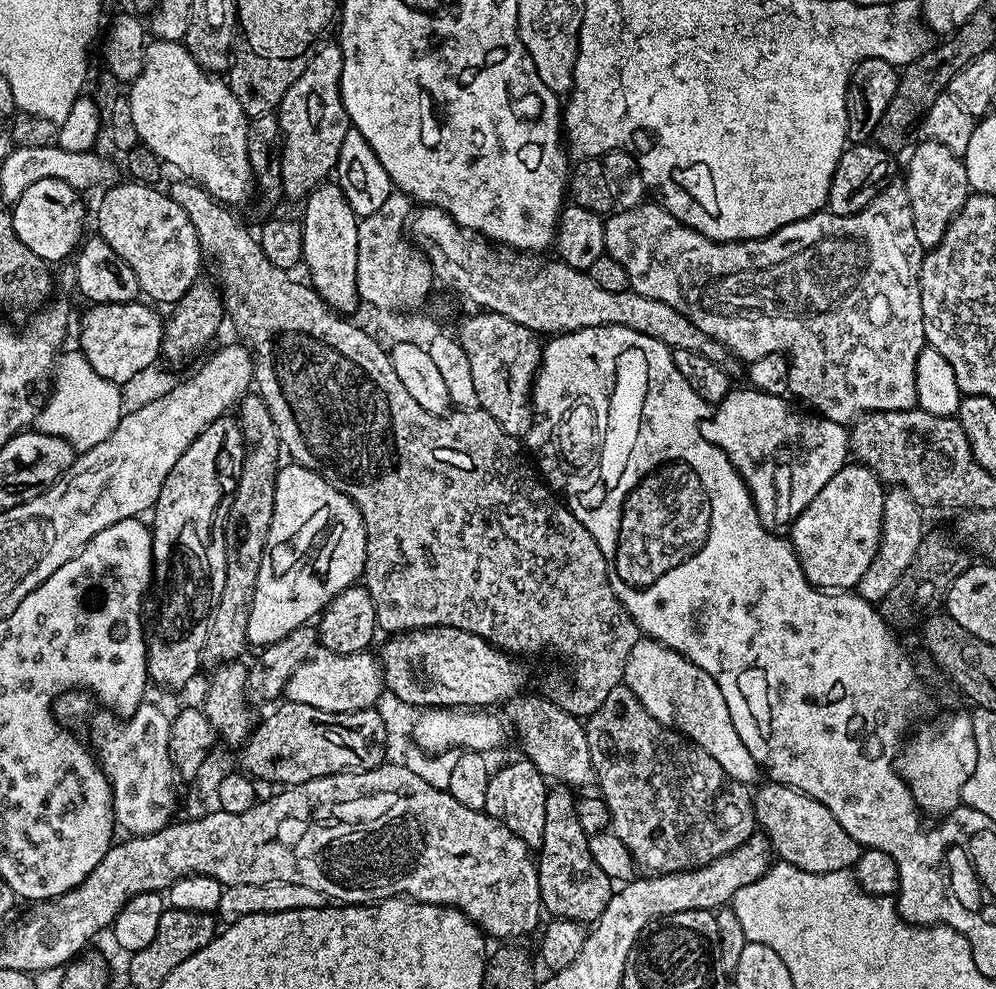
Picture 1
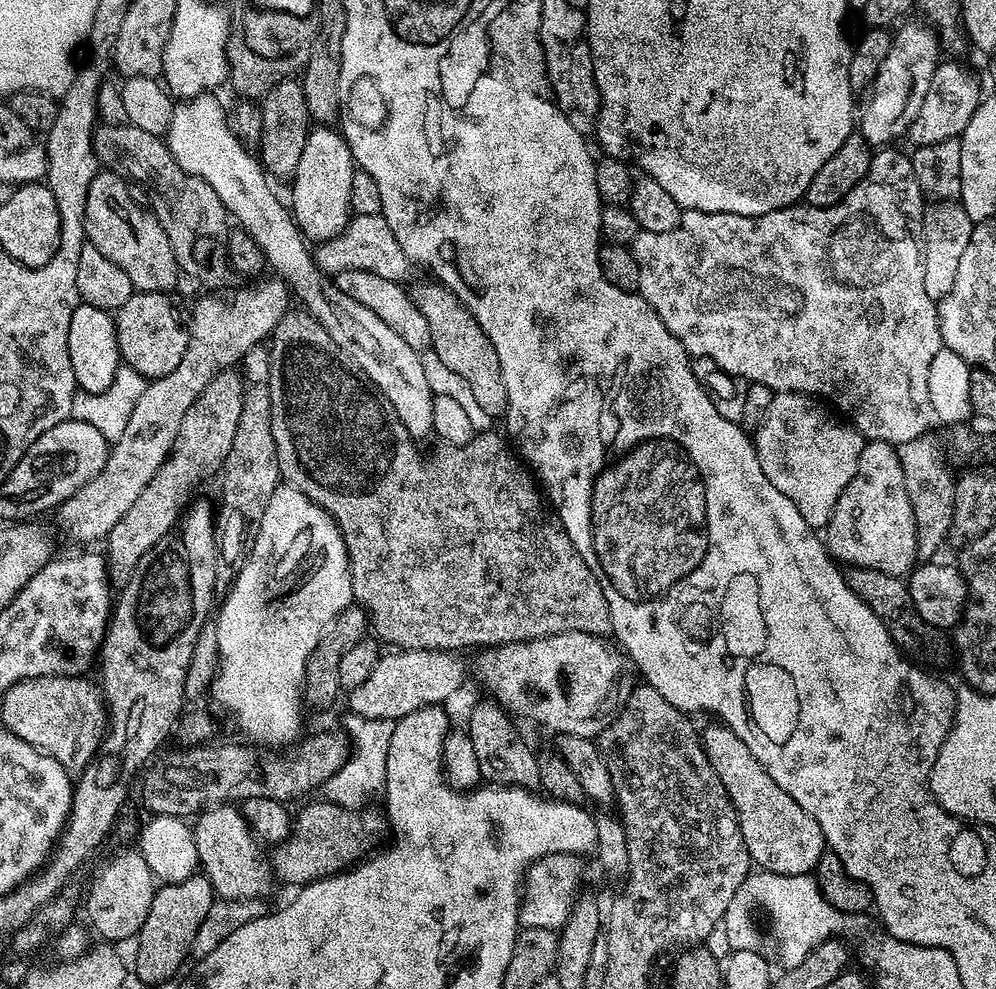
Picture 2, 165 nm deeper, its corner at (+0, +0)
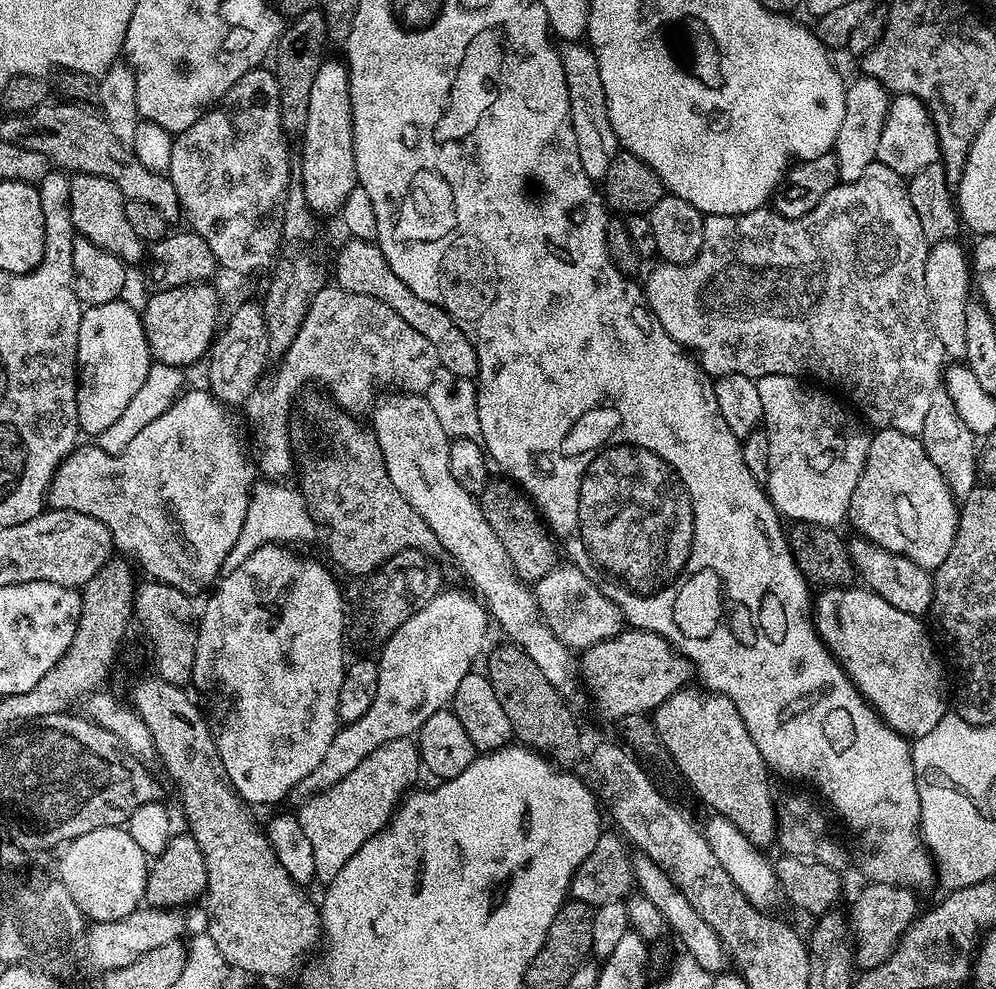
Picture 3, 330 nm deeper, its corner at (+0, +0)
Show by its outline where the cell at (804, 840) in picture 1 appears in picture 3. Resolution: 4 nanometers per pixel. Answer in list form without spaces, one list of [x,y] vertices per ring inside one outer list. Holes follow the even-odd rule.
[[[681,690],[674,693],[666,702],[657,706],[650,723],[656,729],[656,739],[668,751],[670,759],[676,763],[678,771],[684,775],[684,780],[700,795],[704,804],[709,804],[719,815],[728,817],[751,844],[757,848],[767,849],[767,844],[777,839],[776,809],[777,801],[772,800],[772,788],[768,785],[770,769],[764,763],[758,746],[754,746],[754,738],[750,738],[750,730],[746,730],[746,722],[742,722],[742,714],[738,714],[738,706],[730,702],[728,696],[718,696],[707,690],[688,692]]]

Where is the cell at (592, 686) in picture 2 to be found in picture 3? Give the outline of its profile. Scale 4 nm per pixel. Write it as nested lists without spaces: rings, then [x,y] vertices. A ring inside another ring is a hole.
[[[640,628],[624,630],[606,642],[598,642],[583,653],[582,684],[592,691],[592,700],[596,703],[596,712],[608,720],[620,720],[623,716],[636,716],[639,712],[655,713],[657,706],[666,702],[674,693],[681,691],[688,679],[693,679],[694,668],[685,656],[675,651],[666,638],[657,632],[643,632]]]

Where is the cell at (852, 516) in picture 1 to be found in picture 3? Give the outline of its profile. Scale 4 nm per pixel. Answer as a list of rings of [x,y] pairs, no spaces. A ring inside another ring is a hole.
[[[881,428],[868,441],[866,466],[862,478],[858,478],[858,486],[854,486],[846,520],[860,531],[857,533],[863,539],[874,542],[876,547],[910,558],[910,562],[920,568],[934,570],[946,562],[946,554],[950,554],[950,546],[954,546],[960,514],[957,497],[952,495],[950,486],[946,486],[946,478],[942,478],[938,466],[930,462],[930,454],[926,454],[919,438],[902,434],[902,430]]]

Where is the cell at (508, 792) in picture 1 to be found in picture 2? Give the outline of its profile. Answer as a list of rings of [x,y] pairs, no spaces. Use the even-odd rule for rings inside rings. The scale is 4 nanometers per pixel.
[[[487,699],[473,706],[472,713],[468,716],[468,725],[466,725],[470,742],[474,742],[474,750],[478,754],[481,781],[492,786],[539,789],[537,749],[532,749],[520,737],[520,732],[516,729],[517,721],[512,716],[501,708],[495,699]]]

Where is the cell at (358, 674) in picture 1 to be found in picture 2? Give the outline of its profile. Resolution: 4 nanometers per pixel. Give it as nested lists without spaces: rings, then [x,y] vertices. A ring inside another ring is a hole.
[[[426,648],[392,650],[381,655],[362,686],[347,693],[350,712],[368,719],[401,720],[419,708],[440,706],[464,684],[464,664],[455,651],[442,652]]]

